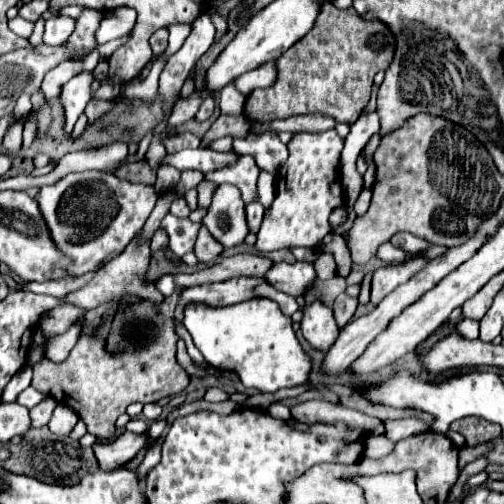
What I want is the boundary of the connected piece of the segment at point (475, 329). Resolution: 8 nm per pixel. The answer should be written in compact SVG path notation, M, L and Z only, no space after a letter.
M466 318L457 324L459 333L467 339L477 339L479 337L479 322Z

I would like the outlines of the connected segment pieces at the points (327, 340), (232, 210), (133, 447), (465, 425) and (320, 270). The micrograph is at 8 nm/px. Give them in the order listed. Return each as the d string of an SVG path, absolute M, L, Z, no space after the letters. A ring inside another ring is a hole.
M320 301L306 307L302 317L302 333L316 351L328 351L338 339L338 325L332 309Z
M226 183L218 185L202 223L224 247L240 245L248 235L248 227L238 187Z
M124 431L118 439L106 441L106 443L96 443L94 453L100 463L102 471L112 471L136 457L136 453L148 443L148 431L136 435Z
M468 417L468 419L454 421L450 425L450 429L462 433L470 447L480 445L480 443L488 443L494 437L502 435L502 427L498 427L498 425L494 425L494 423L486 421L486 419L480 419L480 417Z
M322 253L322 255L316 259L314 267L316 267L318 279L322 279L322 281L336 277L336 263L334 263L334 259L332 259L330 253Z

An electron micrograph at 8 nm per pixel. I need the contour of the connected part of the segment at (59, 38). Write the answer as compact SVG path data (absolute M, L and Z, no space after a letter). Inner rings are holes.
M60 15L60 17L52 17L46 21L46 31L44 31L44 43L46 45L58 45L64 43L72 31L74 31L76 19Z

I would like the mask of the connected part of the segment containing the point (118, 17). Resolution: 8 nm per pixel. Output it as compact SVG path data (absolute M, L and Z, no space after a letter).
M119 7L114 10L113 14L111 18L104 18L104 21L100 23L100 31L98 31L98 43L100 45L110 41L110 39L126 35L136 23L137 13L130 7Z

